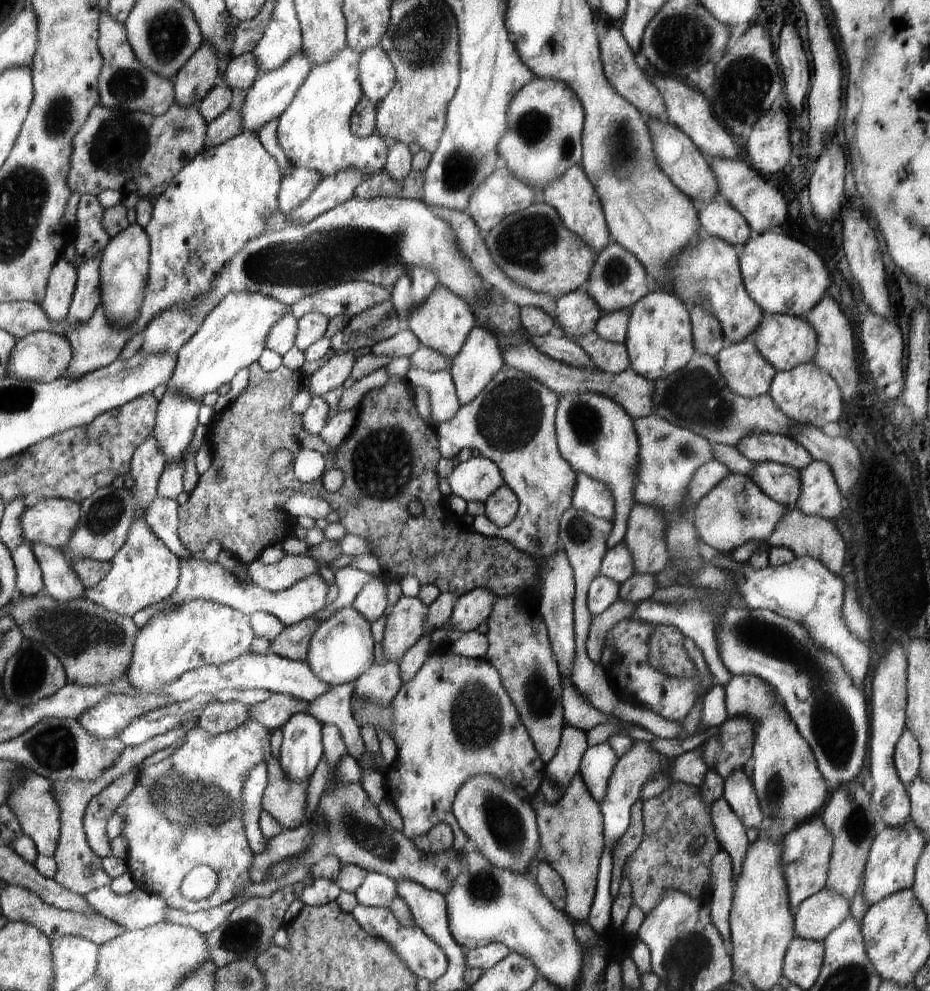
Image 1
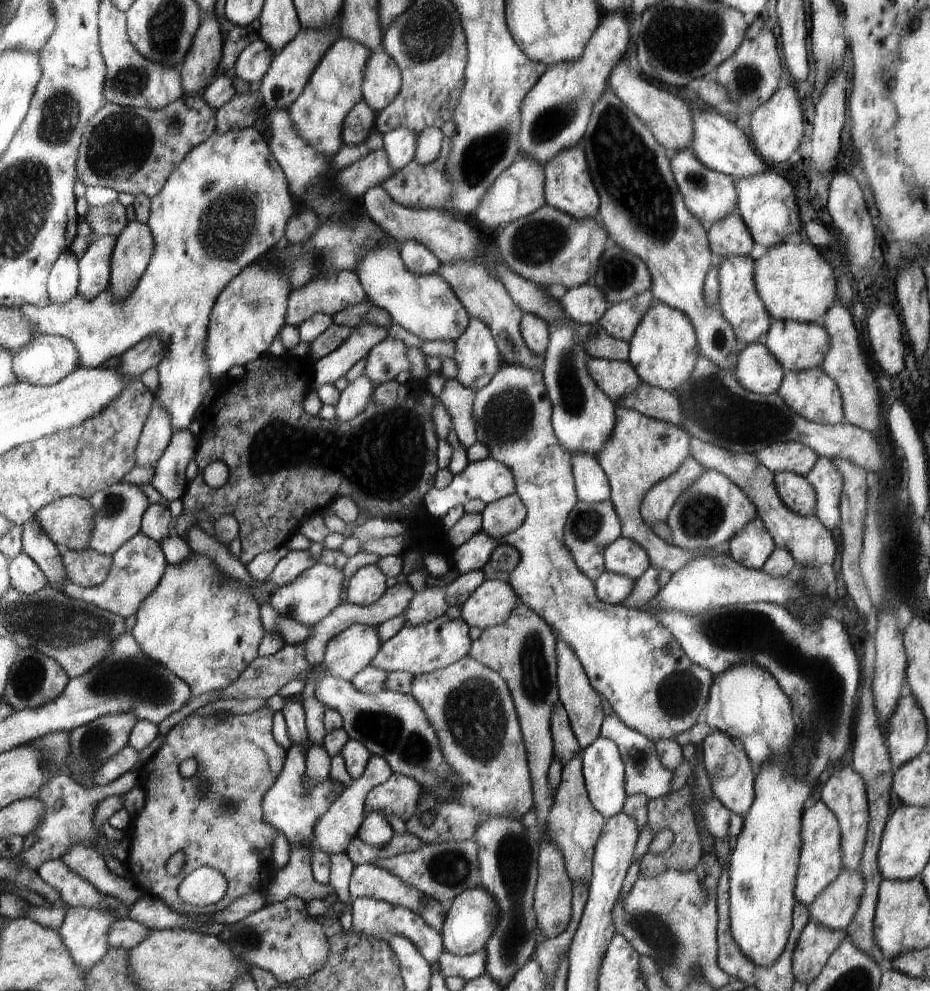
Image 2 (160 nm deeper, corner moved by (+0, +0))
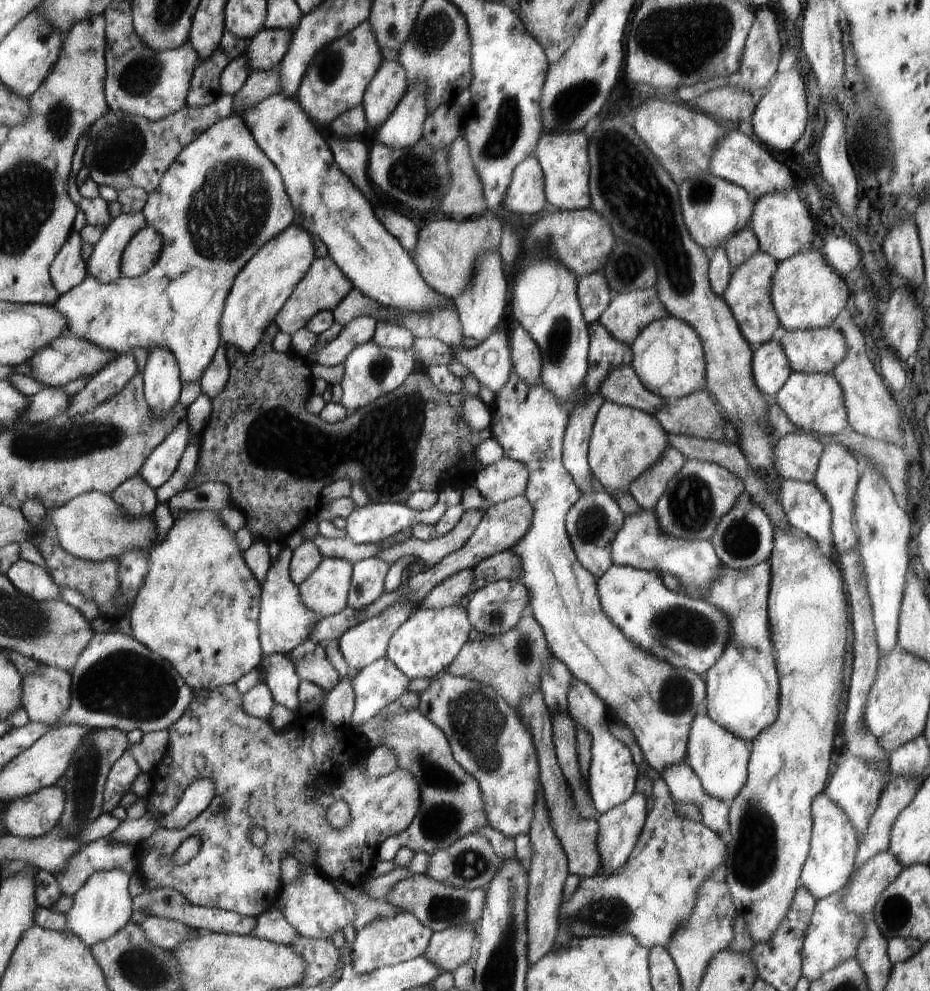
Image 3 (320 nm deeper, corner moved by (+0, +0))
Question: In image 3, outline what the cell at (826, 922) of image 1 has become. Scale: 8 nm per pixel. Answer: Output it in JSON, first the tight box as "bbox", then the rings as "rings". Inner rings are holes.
{"bbox":[843,851,903,915],"rings":[[[890,851],[867,860],[849,880],[851,884],[843,899],[846,909],[861,915],[872,915],[885,889],[903,870],[901,862]]]}

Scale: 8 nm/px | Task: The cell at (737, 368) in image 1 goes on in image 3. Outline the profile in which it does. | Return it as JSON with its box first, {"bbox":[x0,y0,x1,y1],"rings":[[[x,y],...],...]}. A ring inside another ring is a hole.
{"bbox":[753,341,793,396],"rings":[[[770,341],[757,346],[753,373],[757,387],[768,396],[776,396],[793,374],[783,345]]]}

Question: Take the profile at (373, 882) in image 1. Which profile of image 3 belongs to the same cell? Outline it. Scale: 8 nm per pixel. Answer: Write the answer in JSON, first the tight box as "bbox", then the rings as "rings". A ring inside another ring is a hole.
{"bbox":[350,911,434,974],"rings":[[[408,911],[400,912],[391,919],[377,919],[356,932],[356,938],[350,947],[352,966],[359,974],[418,958],[427,950],[430,937],[434,934]]]}

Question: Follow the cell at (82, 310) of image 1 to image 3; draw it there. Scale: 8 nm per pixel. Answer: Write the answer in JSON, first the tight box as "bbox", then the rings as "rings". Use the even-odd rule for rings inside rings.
{"bbox":[86,211,148,283],"rings":[[[143,211],[118,215],[110,220],[86,261],[87,274],[103,283],[118,280],[122,276],[121,260],[127,244],[146,226],[148,224]]]}

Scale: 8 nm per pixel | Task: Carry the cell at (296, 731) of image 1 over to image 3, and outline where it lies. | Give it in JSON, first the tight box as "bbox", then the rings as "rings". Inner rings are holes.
{"bbox":[263,653,299,713],"rings":[[[272,653],[263,657],[265,683],[272,693],[275,704],[281,704],[297,713],[299,682],[295,662],[284,653]]]}

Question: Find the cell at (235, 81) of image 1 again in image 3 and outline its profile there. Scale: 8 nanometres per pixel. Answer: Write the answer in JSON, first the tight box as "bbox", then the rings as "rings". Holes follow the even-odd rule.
{"bbox":[246,28,293,70],"rings":[[[264,28],[247,43],[246,56],[251,70],[272,70],[278,68],[287,55],[293,30]]]}

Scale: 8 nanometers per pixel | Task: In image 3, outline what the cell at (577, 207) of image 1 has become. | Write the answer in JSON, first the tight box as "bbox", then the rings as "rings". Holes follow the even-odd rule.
{"bbox":[535,131,591,211],"rings":[[[552,131],[539,139],[535,157],[542,165],[547,177],[547,199],[550,206],[560,211],[586,209],[590,204],[591,194],[588,194],[588,140],[582,131]]]}

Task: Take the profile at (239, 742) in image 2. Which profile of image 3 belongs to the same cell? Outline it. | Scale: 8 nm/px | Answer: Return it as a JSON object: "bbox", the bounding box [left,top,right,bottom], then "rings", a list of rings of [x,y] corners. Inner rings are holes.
{"bbox":[137,684,422,918],"rings":[[[231,684],[228,686],[218,687],[209,691],[204,698],[193,697],[191,699],[191,706],[187,708],[186,714],[178,719],[174,724],[171,724],[167,728],[169,734],[169,747],[165,752],[165,756],[158,764],[151,770],[149,775],[150,787],[147,810],[148,817],[165,817],[174,811],[178,806],[186,787],[191,785],[200,779],[210,779],[215,786],[214,798],[210,801],[209,807],[203,813],[200,813],[192,822],[189,822],[184,828],[171,829],[170,827],[158,827],[152,836],[144,839],[139,845],[139,851],[137,852],[138,858],[138,871],[146,880],[148,889],[155,889],[158,887],[168,887],[182,893],[192,904],[208,907],[213,909],[222,909],[225,911],[234,911],[235,913],[246,915],[249,917],[258,918],[263,914],[264,910],[270,910],[270,906],[276,904],[276,898],[278,898],[278,890],[280,890],[280,862],[294,857],[296,849],[301,843],[308,843],[311,847],[311,861],[320,869],[320,872],[330,879],[335,881],[344,881],[350,885],[360,885],[364,883],[367,878],[371,877],[372,866],[378,859],[378,848],[383,840],[388,837],[395,837],[396,835],[407,830],[414,822],[415,816],[419,812],[420,803],[422,803],[422,789],[420,782],[416,780],[416,776],[413,776],[411,772],[406,769],[396,767],[392,772],[379,776],[378,778],[369,778],[368,772],[366,772],[366,760],[368,756],[374,752],[374,746],[369,743],[368,739],[365,739],[364,735],[360,735],[355,726],[348,724],[337,725],[331,720],[328,720],[327,716],[324,716],[324,711],[319,710],[316,714],[304,714],[301,717],[298,716],[292,727],[284,730],[276,730],[270,721],[261,718],[251,717],[243,709],[243,695],[237,691],[236,685]],[[337,800],[346,801],[351,810],[351,822],[349,825],[341,831],[334,830],[334,827],[328,822],[327,810]],[[255,826],[261,826],[267,832],[267,839],[263,847],[254,846],[250,840],[248,840],[248,831]],[[196,837],[201,842],[200,852],[186,864],[177,865],[173,863],[172,857],[176,849],[186,838]]]}

